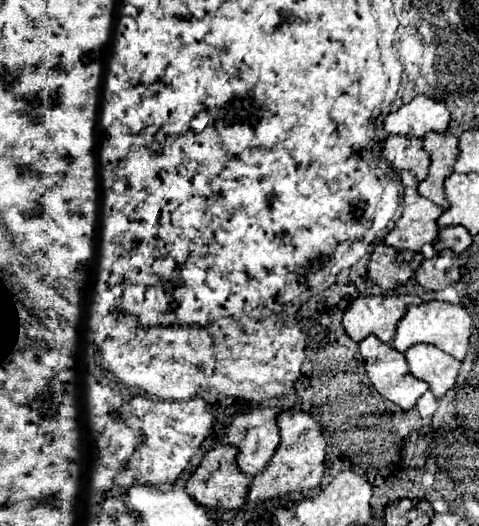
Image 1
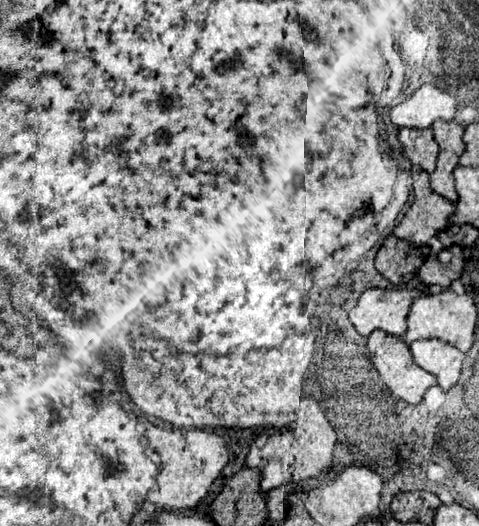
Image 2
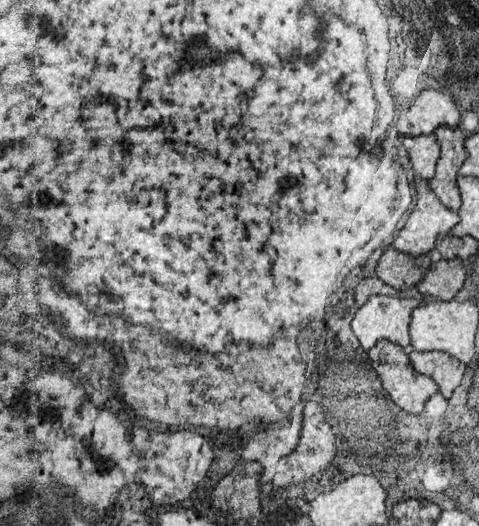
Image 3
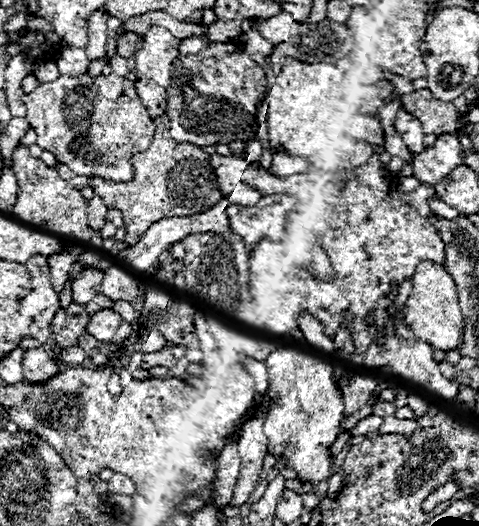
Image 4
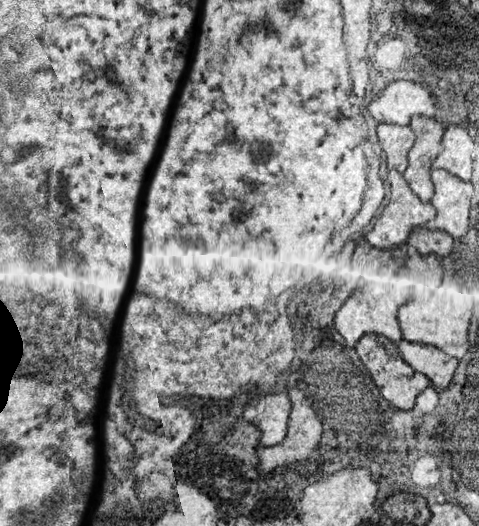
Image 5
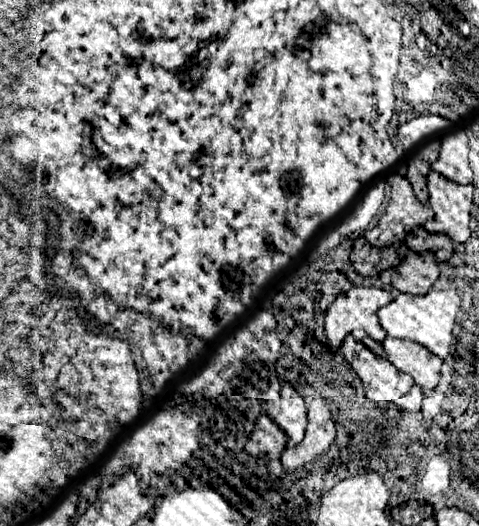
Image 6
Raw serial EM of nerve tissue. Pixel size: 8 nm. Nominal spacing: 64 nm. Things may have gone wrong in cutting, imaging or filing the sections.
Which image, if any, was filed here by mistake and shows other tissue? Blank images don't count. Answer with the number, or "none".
4

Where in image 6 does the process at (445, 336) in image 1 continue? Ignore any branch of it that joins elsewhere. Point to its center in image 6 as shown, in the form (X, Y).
(427, 321)

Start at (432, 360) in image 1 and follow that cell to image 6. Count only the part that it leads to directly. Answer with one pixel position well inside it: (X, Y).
(424, 367)

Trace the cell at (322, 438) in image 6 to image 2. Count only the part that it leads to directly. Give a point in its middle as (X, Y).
(310, 454)

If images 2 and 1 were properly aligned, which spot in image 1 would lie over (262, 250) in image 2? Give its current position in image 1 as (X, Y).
(247, 221)

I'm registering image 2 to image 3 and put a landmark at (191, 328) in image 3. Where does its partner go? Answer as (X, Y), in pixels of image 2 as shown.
(202, 328)

